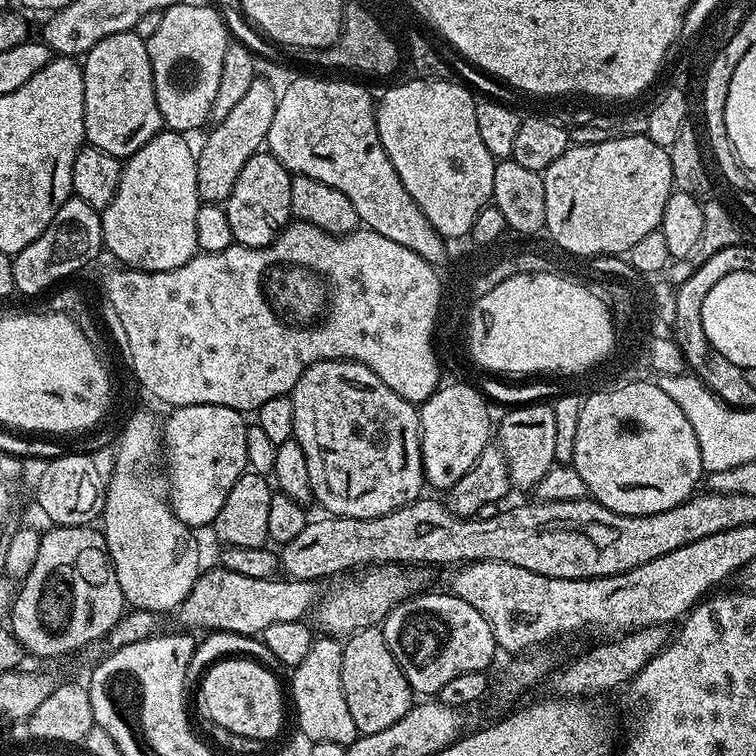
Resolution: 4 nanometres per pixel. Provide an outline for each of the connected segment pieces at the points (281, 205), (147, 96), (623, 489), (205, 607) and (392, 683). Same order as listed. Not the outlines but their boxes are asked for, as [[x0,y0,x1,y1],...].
[[223,150,293,248],[82,31,162,156],[571,379,704,516],[180,566,322,637],[342,627,414,736]]

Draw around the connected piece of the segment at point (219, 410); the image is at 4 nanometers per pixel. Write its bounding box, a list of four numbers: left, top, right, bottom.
[162,406,249,530]

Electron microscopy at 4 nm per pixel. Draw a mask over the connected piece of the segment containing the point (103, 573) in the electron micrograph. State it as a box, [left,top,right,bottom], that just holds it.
[10,526,126,660]

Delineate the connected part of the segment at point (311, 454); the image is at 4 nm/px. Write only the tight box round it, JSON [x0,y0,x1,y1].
[290,360,426,518]

